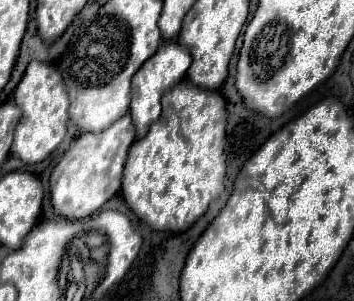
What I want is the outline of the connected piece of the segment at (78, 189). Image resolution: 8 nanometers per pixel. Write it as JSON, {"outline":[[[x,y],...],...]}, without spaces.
{"outline":[[[124,114],[102,132],[80,134],[52,170],[50,198],[54,210],[68,220],[78,220],[94,214],[102,204],[106,204],[120,190],[122,168],[130,144],[134,140],[136,140],[136,128],[132,124],[130,114]]]}

